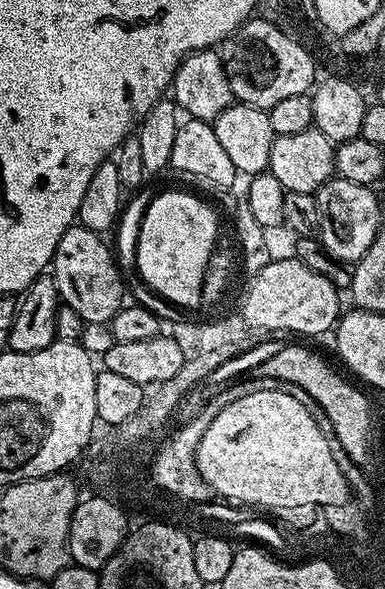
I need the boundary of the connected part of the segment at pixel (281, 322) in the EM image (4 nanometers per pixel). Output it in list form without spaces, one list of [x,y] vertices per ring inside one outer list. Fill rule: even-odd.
[[[299,259],[269,262],[252,279],[244,294],[242,317],[257,331],[289,330],[292,334],[324,334],[341,317],[341,291],[326,276],[309,268]]]

